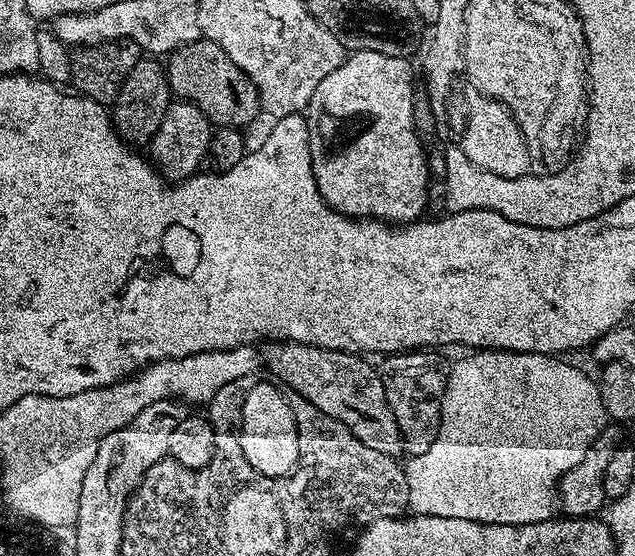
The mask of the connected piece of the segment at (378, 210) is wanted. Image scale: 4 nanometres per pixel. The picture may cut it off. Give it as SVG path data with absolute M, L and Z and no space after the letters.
M376 49L367 51L354 50L343 61L343 65L339 65L339 69L335 69L335 73L327 73L327 77L323 77L323 81L319 81L319 85L311 97L307 108L307 118L309 121L311 169L315 177L315 185L323 197L323 201L327 201L327 205L341 215L348 215L351 219L380 219L381 222L390 225L404 225L412 223L426 214L429 207L429 184L431 180L429 178L427 156L421 147L421 142L415 133L415 125L413 124L415 84L413 84L413 71L409 68L409 62L408 58L391 57Z

